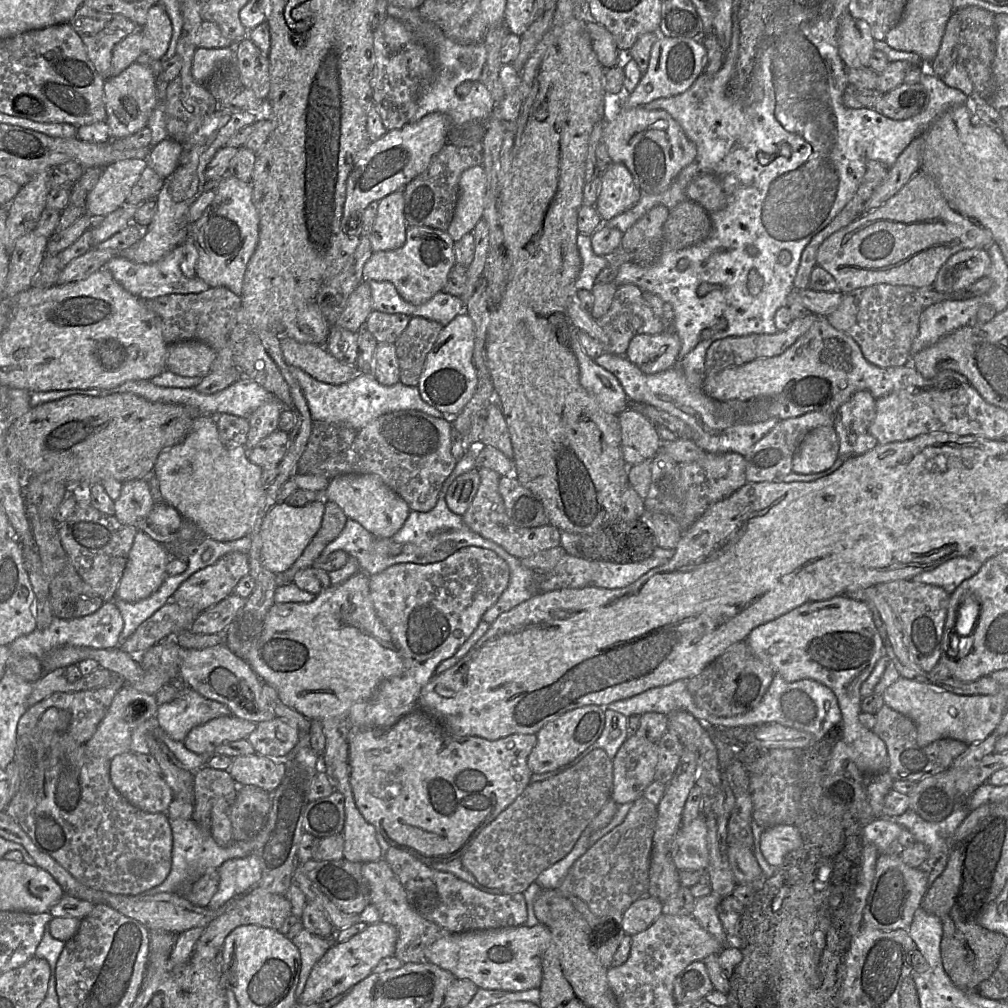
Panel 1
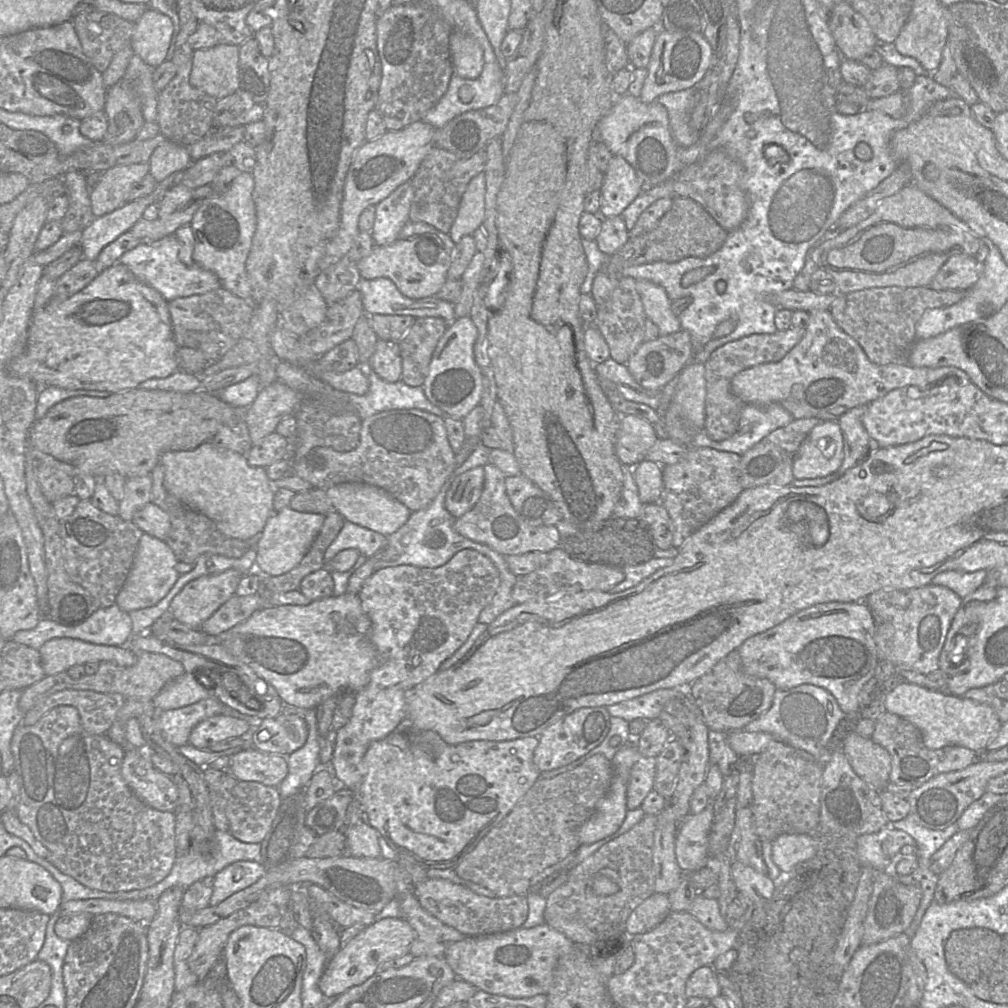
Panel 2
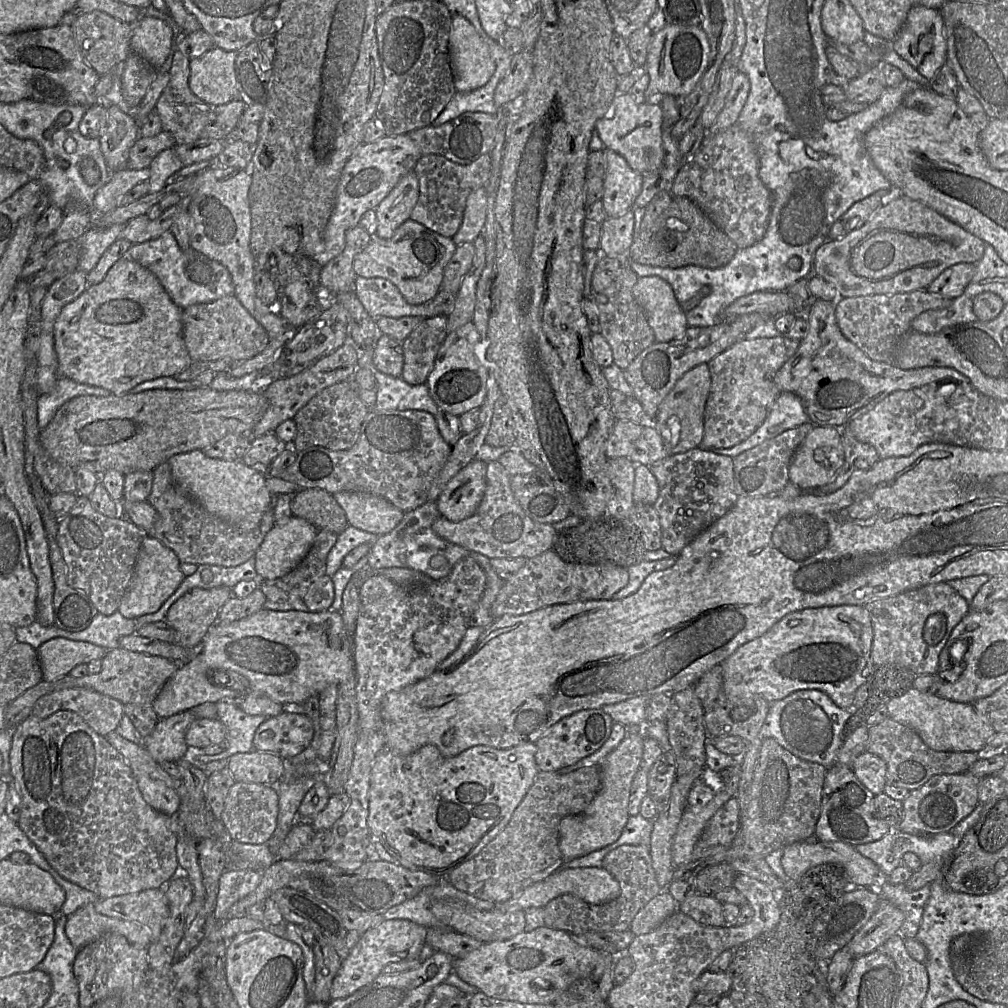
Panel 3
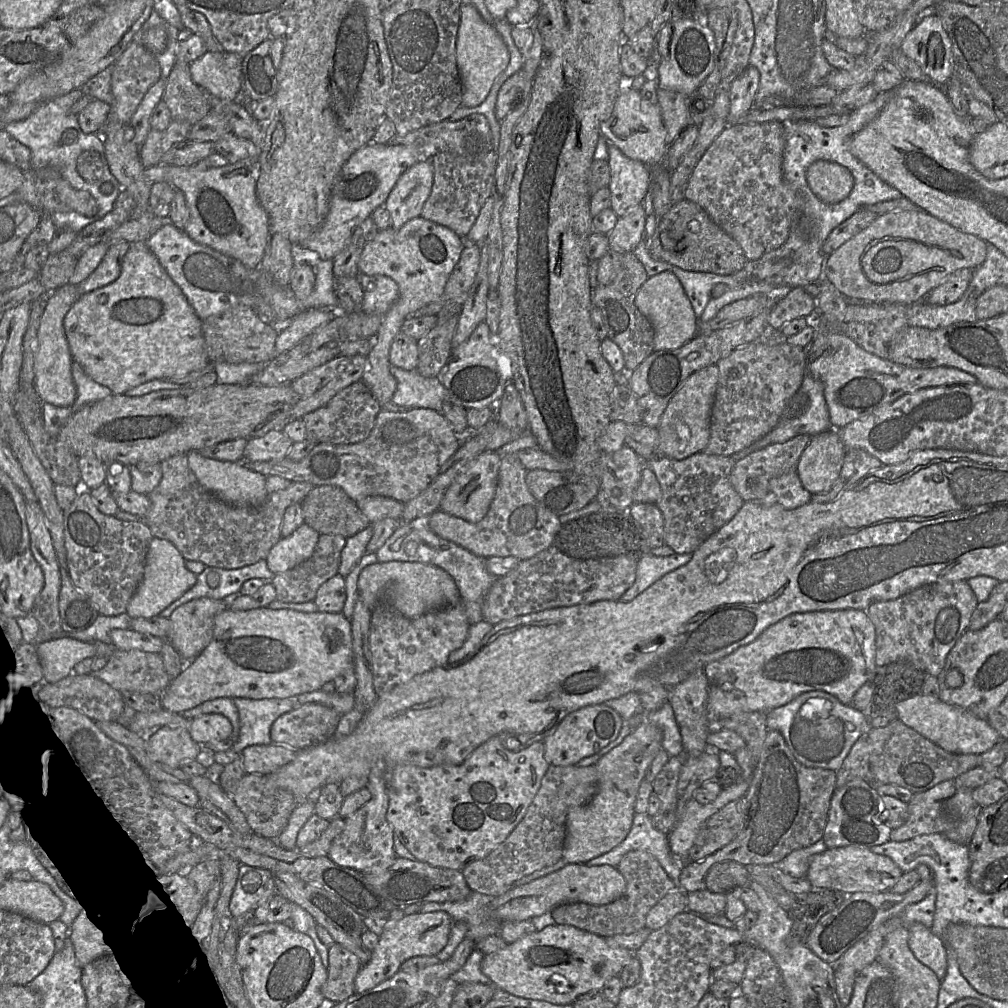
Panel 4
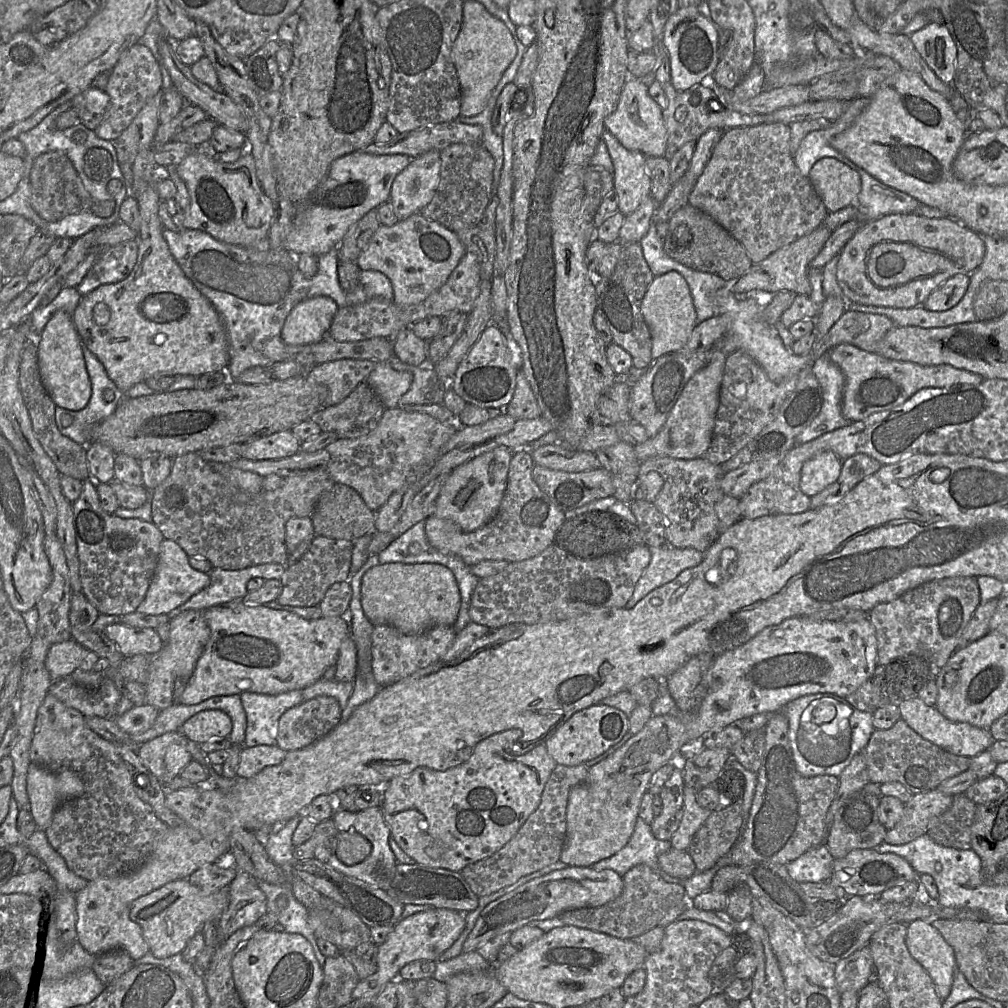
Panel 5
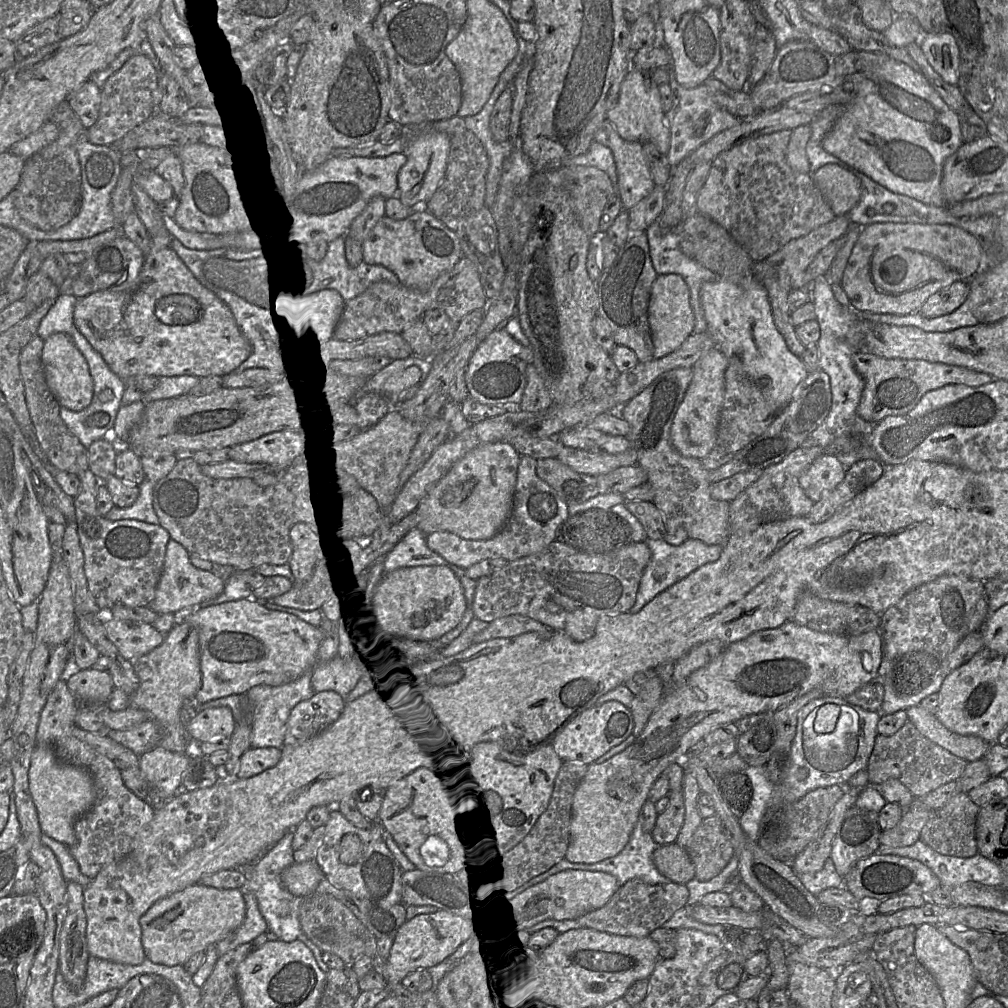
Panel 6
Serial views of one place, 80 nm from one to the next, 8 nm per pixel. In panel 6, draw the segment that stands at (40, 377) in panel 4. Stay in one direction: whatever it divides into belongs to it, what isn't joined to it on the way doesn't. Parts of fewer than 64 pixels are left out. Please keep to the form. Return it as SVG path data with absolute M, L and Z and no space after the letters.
M54 333L44 340L42 365L47 386L62 407L81 411L91 403L94 383L88 363L72 339L65 333Z

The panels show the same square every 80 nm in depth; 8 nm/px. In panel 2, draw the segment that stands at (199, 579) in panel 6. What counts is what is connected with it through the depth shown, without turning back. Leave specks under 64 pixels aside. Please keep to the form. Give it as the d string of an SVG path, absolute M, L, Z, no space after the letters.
M143 533L130 572L116 597L116 604L127 613L156 605L179 578L180 574L175 569L177 563L175 554L164 540Z

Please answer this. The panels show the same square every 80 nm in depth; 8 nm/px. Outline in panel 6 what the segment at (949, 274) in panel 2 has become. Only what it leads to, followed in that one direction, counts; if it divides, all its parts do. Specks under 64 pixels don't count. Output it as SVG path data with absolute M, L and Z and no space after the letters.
M955 281L931 295L918 312L928 318L949 314L965 302L968 295L969 281Z

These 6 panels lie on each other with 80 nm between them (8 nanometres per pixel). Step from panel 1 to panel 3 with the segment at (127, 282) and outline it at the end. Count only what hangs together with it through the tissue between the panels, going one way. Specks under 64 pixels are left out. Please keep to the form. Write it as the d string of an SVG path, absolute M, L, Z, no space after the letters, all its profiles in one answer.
M168 230L160 237L133 245L127 257L150 270L160 281L172 301L182 310L194 305L216 301L234 295L234 285L229 270L220 262L189 248L182 250Z

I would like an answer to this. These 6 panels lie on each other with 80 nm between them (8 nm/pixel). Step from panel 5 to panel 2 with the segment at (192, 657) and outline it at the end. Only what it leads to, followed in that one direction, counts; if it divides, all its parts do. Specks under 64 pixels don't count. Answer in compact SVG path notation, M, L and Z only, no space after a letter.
M230 568L190 581L173 598L169 609L170 616L193 629L200 629L235 594L242 576L239 570Z

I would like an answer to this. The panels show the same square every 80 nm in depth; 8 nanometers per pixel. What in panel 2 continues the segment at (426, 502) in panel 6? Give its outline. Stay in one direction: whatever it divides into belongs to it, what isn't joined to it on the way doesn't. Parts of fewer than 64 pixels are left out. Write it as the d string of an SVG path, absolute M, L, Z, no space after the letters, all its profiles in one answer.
M478 466L455 477L445 495L445 508L459 518L479 500L484 485L484 469Z

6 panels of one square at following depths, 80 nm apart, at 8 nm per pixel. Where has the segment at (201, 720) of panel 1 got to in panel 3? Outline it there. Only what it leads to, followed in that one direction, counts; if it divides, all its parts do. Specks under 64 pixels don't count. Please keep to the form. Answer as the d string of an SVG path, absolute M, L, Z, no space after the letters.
M192 710L160 718L152 733L142 739L144 748L158 763L162 761L177 763L186 756L188 751L186 731L195 719L197 718Z

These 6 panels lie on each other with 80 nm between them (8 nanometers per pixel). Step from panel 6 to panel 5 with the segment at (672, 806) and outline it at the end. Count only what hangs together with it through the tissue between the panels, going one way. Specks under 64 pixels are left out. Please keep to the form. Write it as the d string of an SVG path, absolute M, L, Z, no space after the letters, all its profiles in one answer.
M675 768L661 789L662 812L651 823L655 838L669 841L683 815L684 780L682 770Z

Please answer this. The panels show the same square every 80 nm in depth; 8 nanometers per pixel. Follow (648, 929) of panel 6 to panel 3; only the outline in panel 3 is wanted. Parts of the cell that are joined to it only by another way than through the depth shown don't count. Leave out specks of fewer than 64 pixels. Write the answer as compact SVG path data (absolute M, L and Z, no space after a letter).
M624 844L624 845L618 846L617 848L611 850L608 854L606 854L606 856L603 859L602 867L604 869L606 869L618 881L620 888L621 888L620 895L616 899L614 899L610 902L604 903L604 904L590 904L590 903L585 902L581 898L577 897L576 895L562 894L562 895L560 895L556 898L552 899L544 907L544 923L545 923L545 926L552 928L552 929L565 931L565 932L569 933L570 935L585 935L588 932L597 932L597 931L600 931L600 932L609 932L609 931L621 932L621 931L630 930L631 923L632 923L634 917L636 916L636 914L652 898L654 898L656 895L658 895L663 890L666 890L666 889L661 888L660 885L658 884L657 880L656 880L655 871L654 871L653 866L652 866L652 858L651 858L651 854L650 854L650 847L648 847L648 846L645 846L645 845L629 845L629 844Z

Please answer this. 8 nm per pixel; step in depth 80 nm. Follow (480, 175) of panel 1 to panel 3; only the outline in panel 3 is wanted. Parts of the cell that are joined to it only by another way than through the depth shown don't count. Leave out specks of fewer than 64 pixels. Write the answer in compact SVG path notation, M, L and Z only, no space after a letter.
M486 187L473 191L467 198L462 224L452 237L459 246L465 242L474 242L482 234L487 218L488 193Z

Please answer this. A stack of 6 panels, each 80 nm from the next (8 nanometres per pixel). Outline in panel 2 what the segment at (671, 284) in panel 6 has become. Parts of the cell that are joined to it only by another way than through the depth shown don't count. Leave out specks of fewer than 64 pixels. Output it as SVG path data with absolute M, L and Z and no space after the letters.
M640 279L636 280L636 290L643 303L645 313L658 327L660 336L682 330L678 316L671 309L672 301L662 286Z

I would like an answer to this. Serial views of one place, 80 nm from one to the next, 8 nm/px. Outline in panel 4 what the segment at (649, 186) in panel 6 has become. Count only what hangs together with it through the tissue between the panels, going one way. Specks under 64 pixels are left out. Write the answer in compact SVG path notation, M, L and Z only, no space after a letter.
M608 143L611 192L610 208L618 218L641 205L650 186L650 169L644 163L625 156Z

